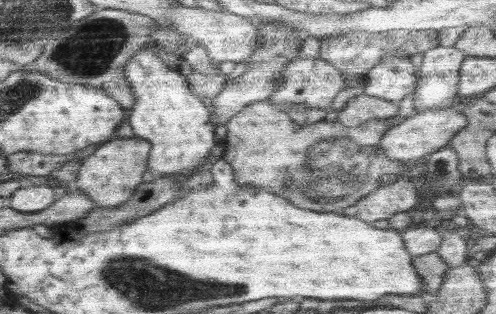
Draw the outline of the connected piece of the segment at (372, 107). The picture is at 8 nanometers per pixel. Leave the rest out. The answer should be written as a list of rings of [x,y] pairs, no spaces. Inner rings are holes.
[[[361,94],[347,101],[336,120],[343,126],[356,127],[371,119],[389,119],[398,114],[399,104]]]

